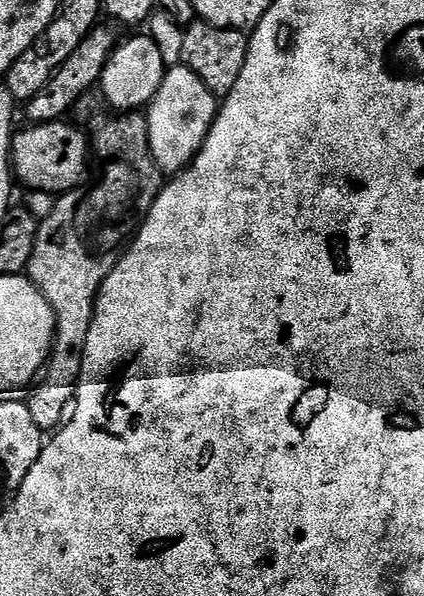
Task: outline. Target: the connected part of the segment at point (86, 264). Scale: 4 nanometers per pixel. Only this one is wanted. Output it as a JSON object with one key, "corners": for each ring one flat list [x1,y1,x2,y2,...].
{"corners":[[117,112,113,115,114,118,99,119,93,126,93,134,91,130,91,170,94,170,94,174,89,191,82,198,76,198,73,192,65,192,58,197,61,199,54,204,53,211,46,218,40,219,35,252,31,252,29,261,28,277,41,289,57,318,57,330,53,334,53,348,49,351,48,363,39,381,32,387,33,395,27,398,31,416,43,432,56,431,74,401,73,389,81,376,83,352,95,312,97,293,101,291,103,280,107,280,107,276,113,271,113,265,121,257,123,247,136,235,141,223,145,221,145,215,153,206,163,185,163,171,157,167,149,143,148,117,141,112]]}

